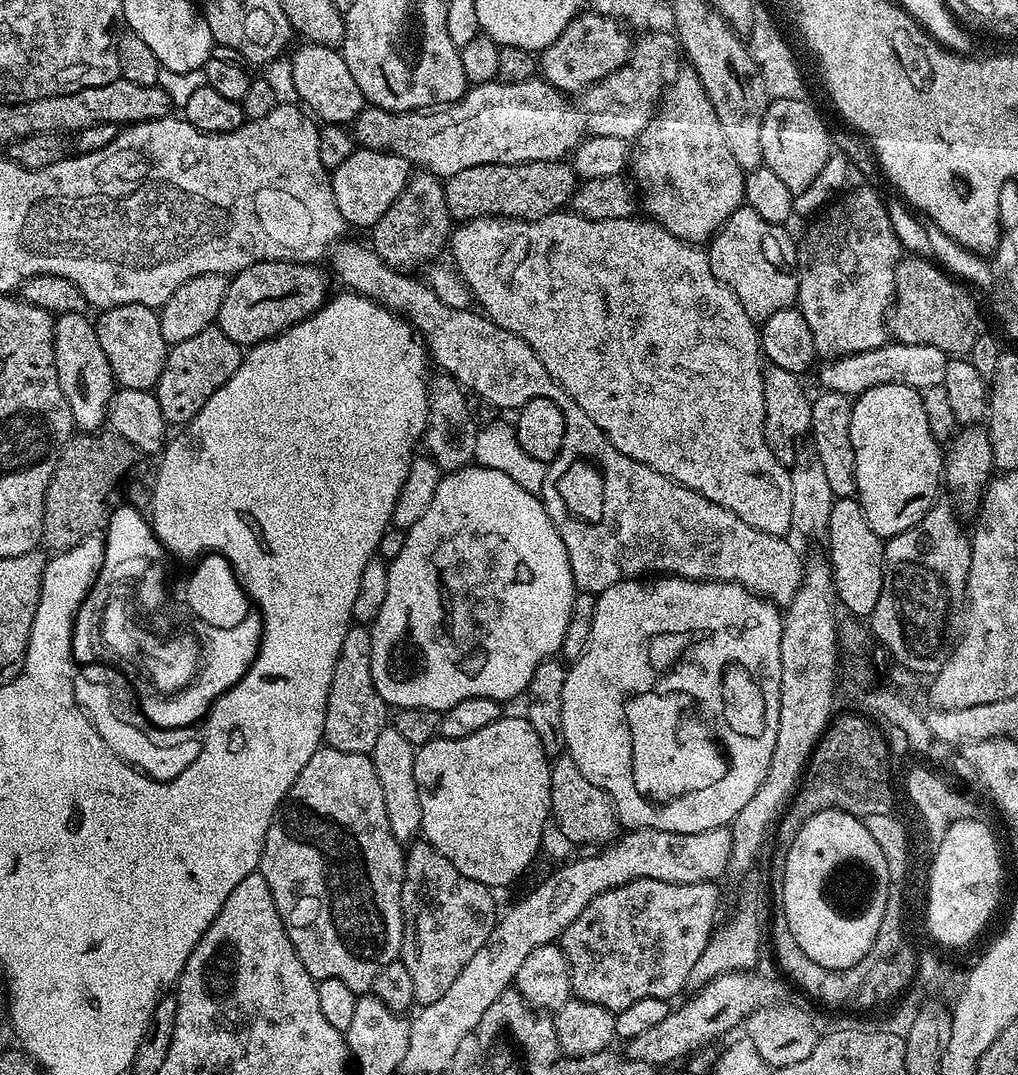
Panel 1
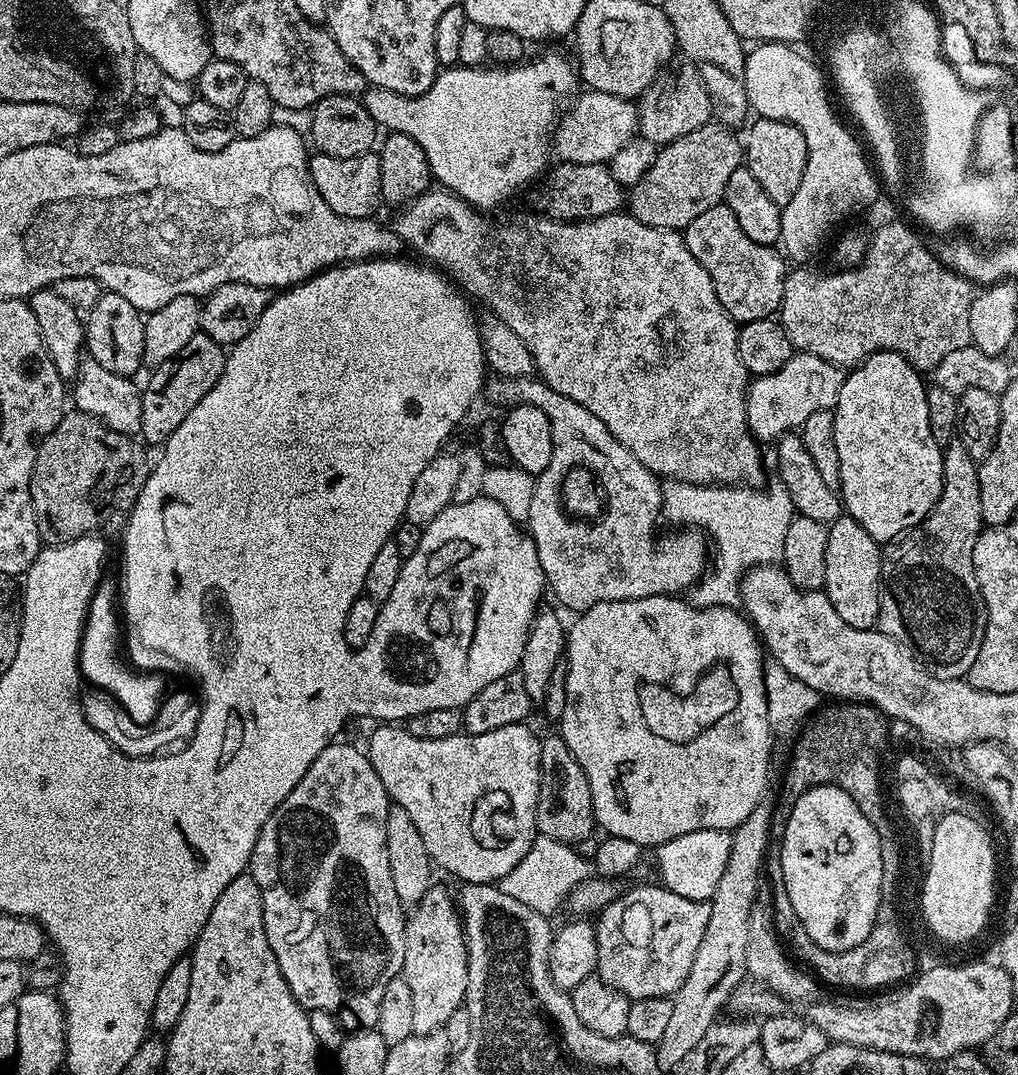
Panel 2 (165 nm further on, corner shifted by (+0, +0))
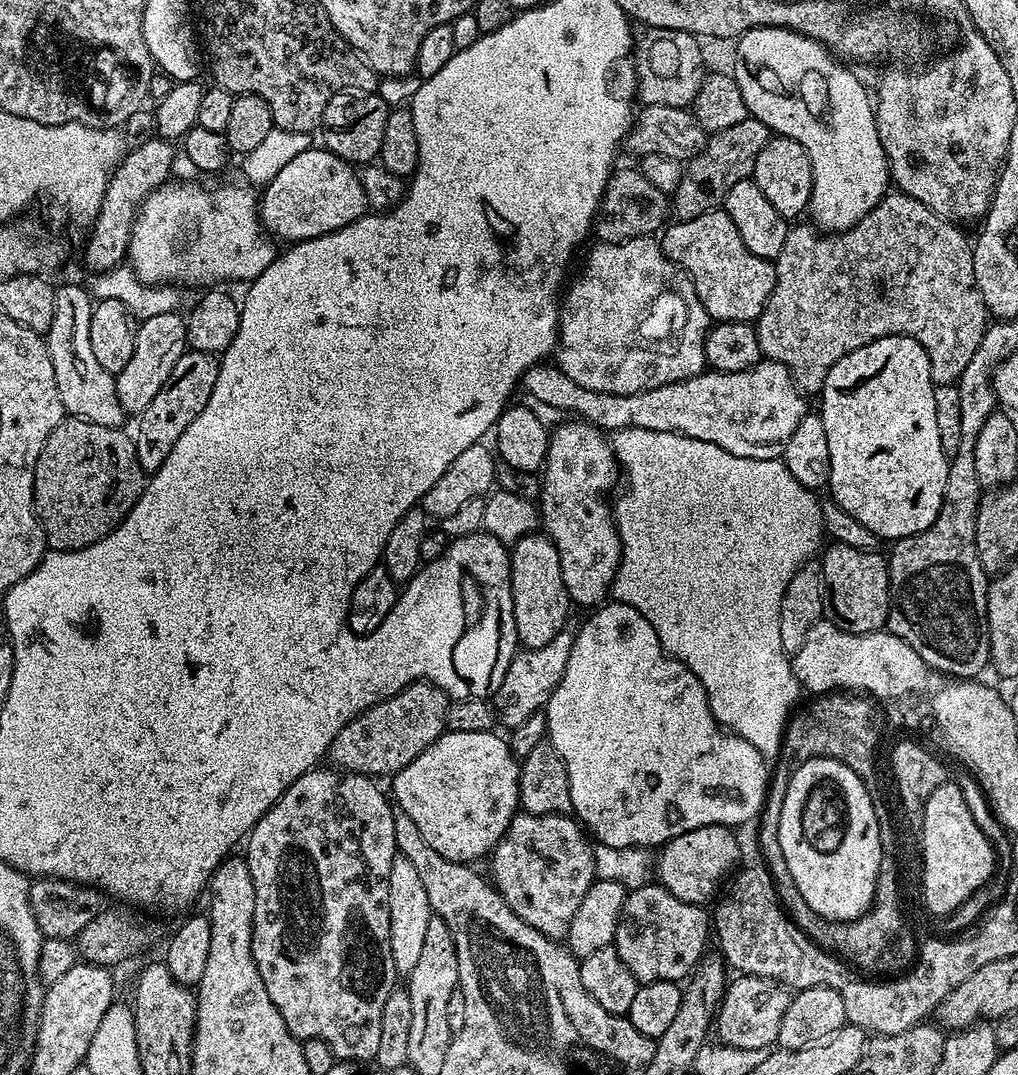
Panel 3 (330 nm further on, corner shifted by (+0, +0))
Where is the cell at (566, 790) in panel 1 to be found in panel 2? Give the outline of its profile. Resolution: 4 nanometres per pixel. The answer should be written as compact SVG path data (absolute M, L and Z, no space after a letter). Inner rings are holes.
M559 734L553 736L544 736L540 741L540 785L538 786L538 806L536 807L536 831L541 836L549 836L563 844L579 845L579 840L584 840L592 831L597 831L596 815L594 814L594 802L590 794L590 782L586 782L586 774L582 770L582 766L578 766L578 762L574 758L574 754L570 754L570 746L566 746L564 737Z

